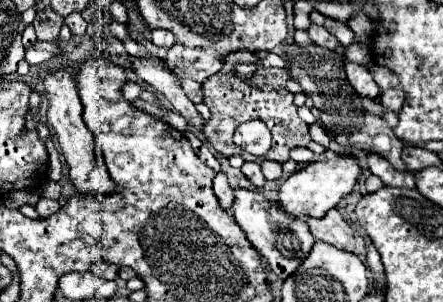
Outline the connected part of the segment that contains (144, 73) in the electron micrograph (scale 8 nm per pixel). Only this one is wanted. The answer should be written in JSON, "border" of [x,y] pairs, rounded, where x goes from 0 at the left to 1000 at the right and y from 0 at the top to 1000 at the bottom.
{"border":[[[289,185],[289,205],[293,205],[293,232],[321,265],[330,272],[334,285],[348,291],[348,311],[361,311],[370,318],[384,344],[388,344],[388,364],[397,364],[402,377],[411,377],[420,397],[433,404],[433,417],[442,430],[456,430],[456,417],[465,411],[456,397],[456,384],[447,384],[438,344],[420,325],[406,272],[361,212],[361,205],[348,205],[343,192],[334,185]]]}

